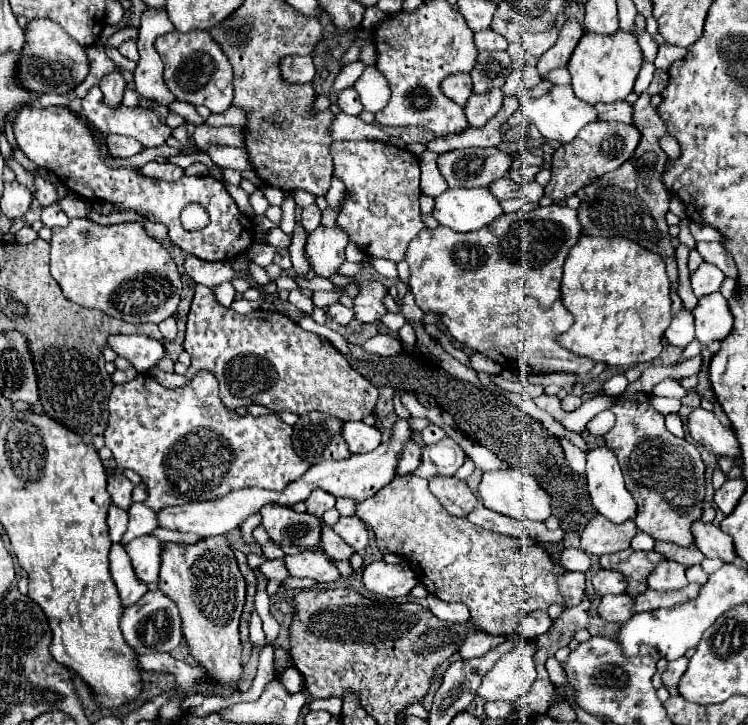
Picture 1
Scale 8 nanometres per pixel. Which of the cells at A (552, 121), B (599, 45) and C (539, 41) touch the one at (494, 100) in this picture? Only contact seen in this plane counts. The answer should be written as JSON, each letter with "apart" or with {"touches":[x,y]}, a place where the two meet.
{"A":"apart","B":"apart","C":"apart"}

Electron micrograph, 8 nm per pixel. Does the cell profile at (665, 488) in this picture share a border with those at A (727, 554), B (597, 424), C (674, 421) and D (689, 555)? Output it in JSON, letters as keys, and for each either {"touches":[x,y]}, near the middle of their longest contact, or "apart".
{"A":{"touches":[692,531]},"B":{"touches":[614,422]},"C":{"touches":[670,432]},"D":{"touches":[675,544]}}

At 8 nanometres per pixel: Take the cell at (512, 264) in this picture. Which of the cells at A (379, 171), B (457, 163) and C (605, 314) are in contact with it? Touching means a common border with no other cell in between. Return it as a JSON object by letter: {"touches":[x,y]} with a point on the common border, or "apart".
{"A":{"touches":[410,240]},"B":"apart","C":{"touches":[568,310]}}

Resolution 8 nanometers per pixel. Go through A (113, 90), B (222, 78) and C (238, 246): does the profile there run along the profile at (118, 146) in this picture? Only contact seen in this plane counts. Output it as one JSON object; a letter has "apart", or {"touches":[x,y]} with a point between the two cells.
{"A":"apart","B":"apart","C":{"touches":[106,146]}}

